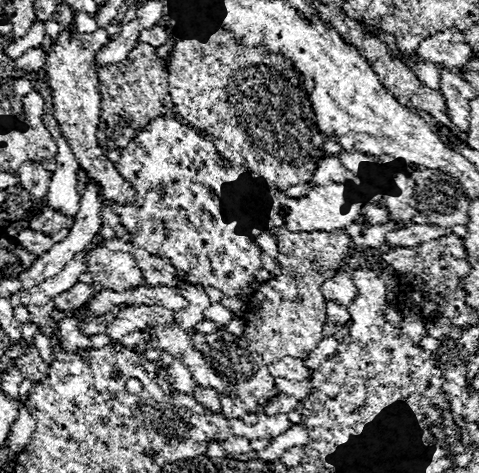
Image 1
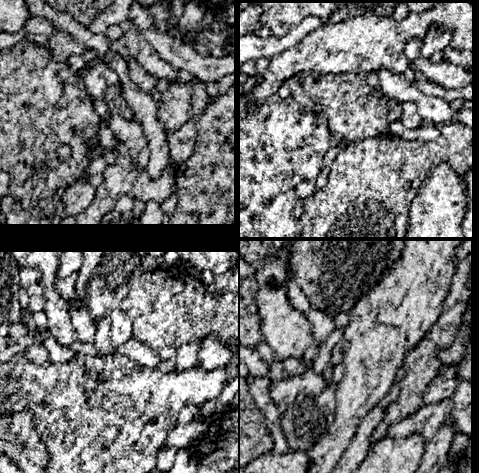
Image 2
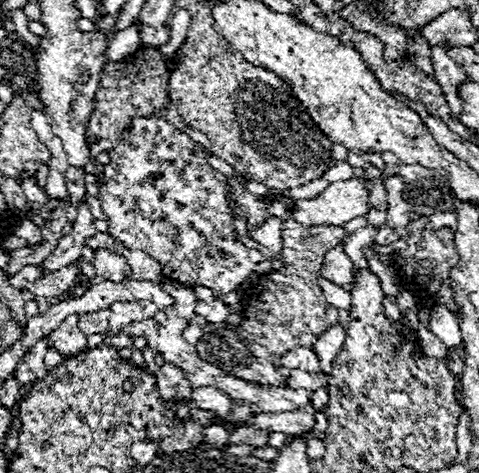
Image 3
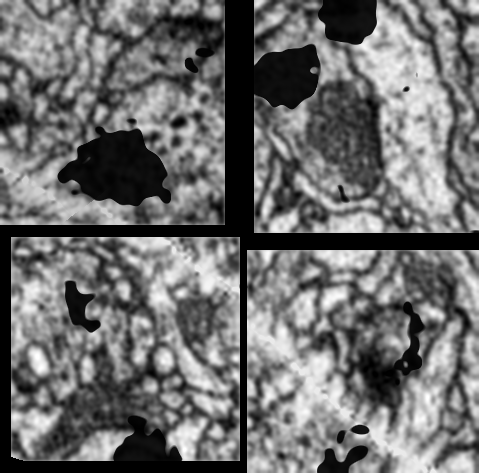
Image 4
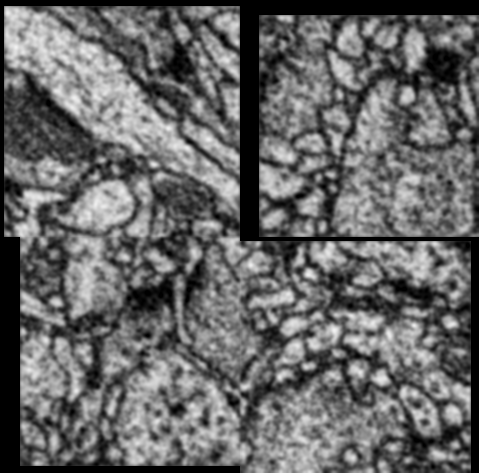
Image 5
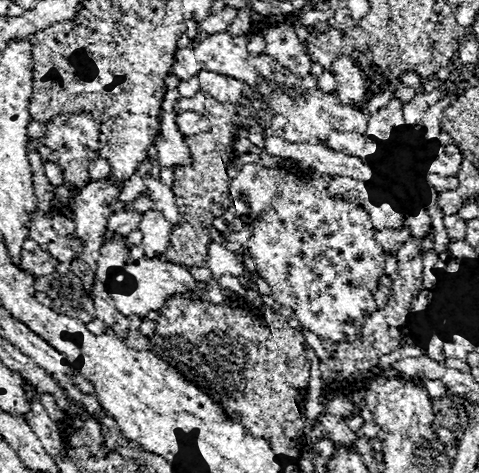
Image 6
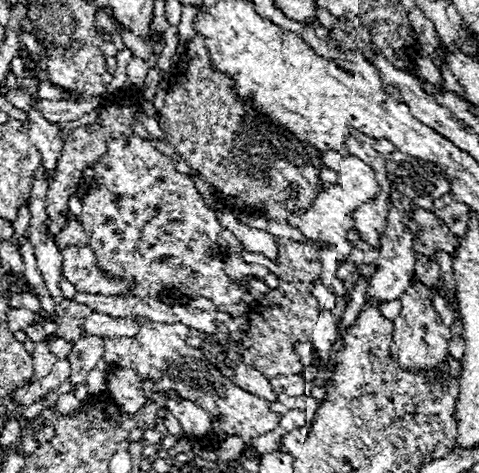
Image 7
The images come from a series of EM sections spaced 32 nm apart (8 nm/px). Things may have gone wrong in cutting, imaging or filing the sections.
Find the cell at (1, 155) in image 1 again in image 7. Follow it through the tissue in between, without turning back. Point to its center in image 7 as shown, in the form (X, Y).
(0, 167)

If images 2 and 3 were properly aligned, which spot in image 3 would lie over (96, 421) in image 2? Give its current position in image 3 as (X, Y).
(385, 411)

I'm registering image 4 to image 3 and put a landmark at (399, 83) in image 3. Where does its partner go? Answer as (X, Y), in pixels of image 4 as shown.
(464, 163)

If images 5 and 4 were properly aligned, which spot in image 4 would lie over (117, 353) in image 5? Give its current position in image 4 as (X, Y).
(128, 64)

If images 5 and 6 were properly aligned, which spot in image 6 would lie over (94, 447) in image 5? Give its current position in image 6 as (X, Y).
(401, 241)

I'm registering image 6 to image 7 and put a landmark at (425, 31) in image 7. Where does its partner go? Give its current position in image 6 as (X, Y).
(51, 442)

